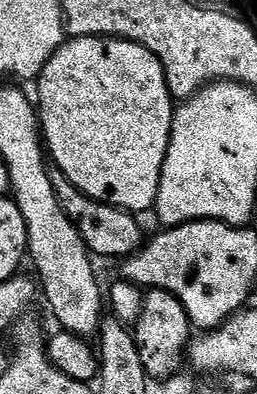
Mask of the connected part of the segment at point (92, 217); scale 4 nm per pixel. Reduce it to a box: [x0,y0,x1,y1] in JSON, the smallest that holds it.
[49,168,145,260]

